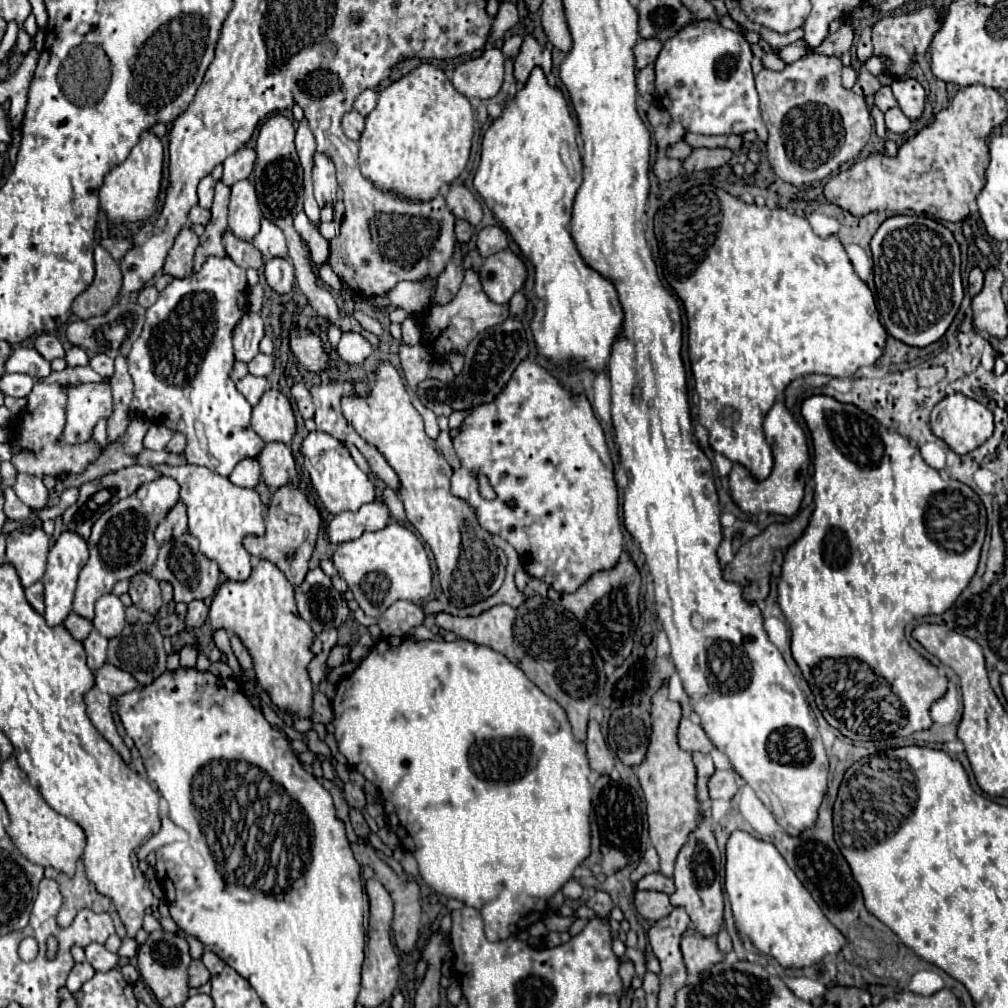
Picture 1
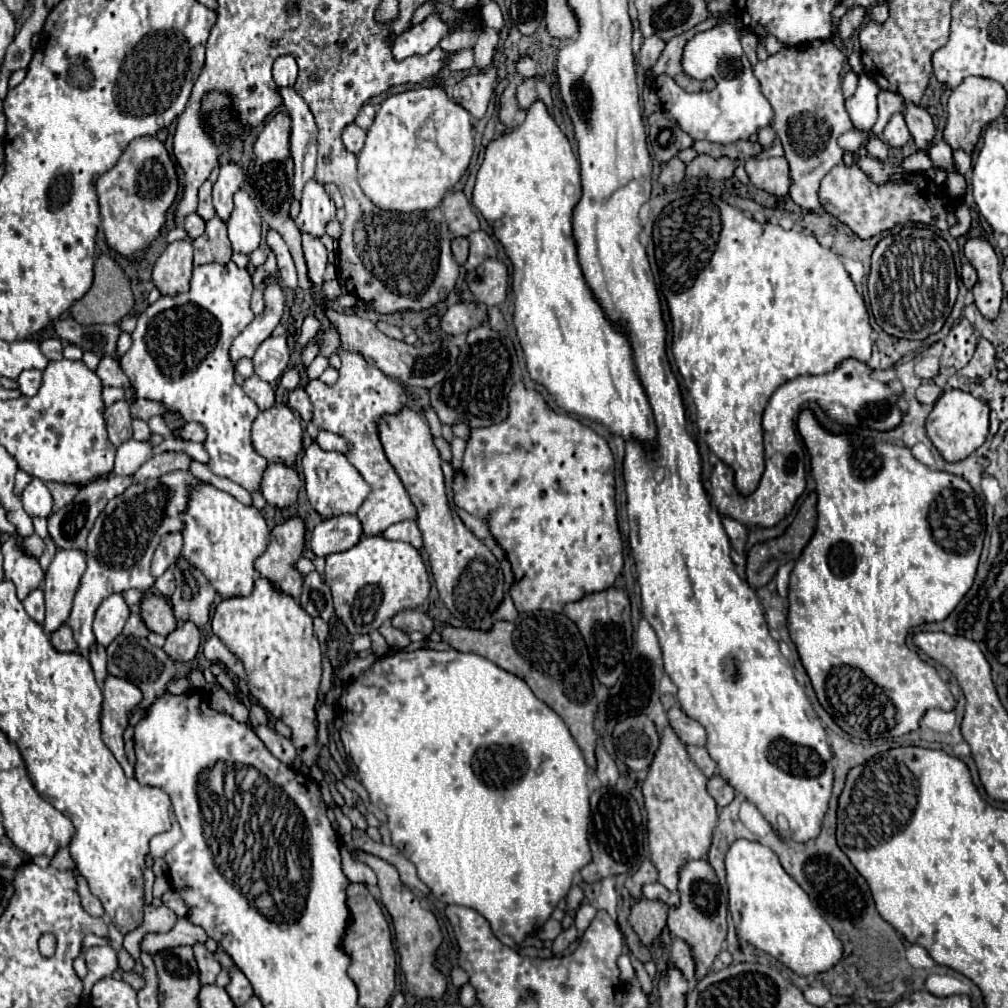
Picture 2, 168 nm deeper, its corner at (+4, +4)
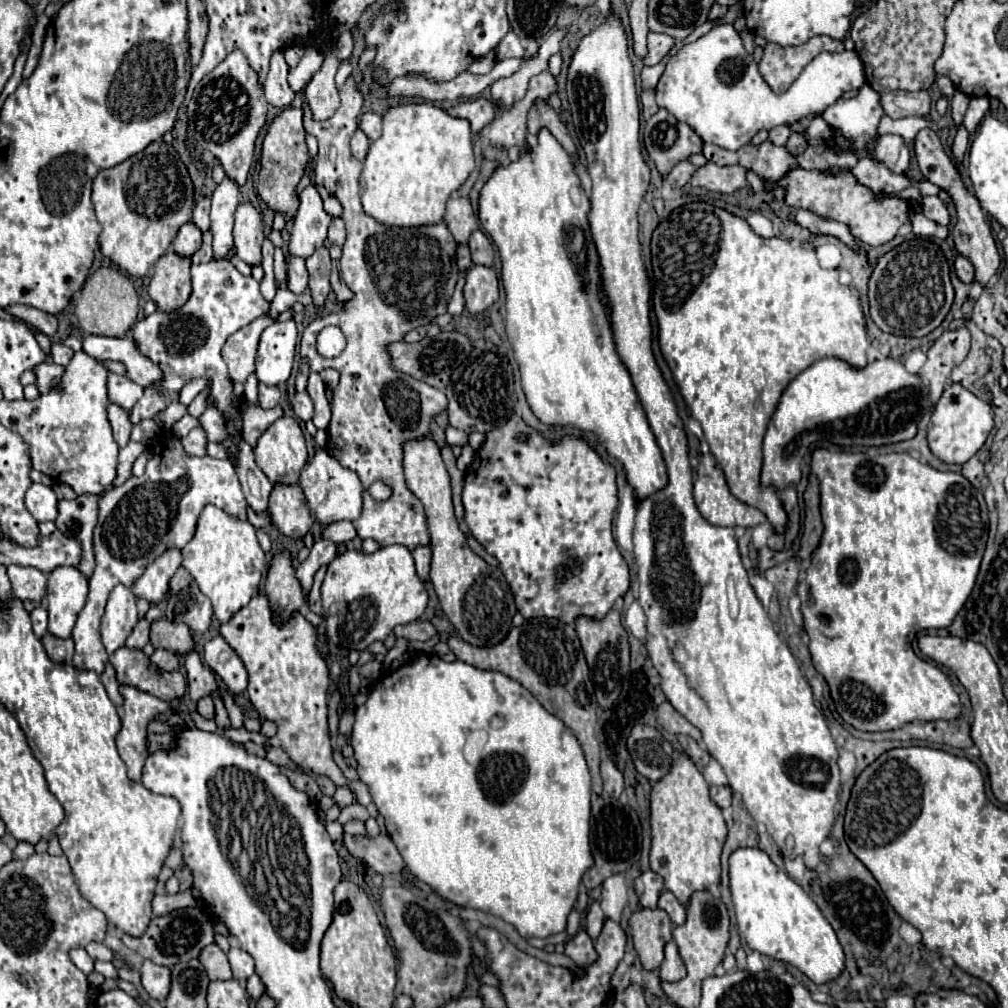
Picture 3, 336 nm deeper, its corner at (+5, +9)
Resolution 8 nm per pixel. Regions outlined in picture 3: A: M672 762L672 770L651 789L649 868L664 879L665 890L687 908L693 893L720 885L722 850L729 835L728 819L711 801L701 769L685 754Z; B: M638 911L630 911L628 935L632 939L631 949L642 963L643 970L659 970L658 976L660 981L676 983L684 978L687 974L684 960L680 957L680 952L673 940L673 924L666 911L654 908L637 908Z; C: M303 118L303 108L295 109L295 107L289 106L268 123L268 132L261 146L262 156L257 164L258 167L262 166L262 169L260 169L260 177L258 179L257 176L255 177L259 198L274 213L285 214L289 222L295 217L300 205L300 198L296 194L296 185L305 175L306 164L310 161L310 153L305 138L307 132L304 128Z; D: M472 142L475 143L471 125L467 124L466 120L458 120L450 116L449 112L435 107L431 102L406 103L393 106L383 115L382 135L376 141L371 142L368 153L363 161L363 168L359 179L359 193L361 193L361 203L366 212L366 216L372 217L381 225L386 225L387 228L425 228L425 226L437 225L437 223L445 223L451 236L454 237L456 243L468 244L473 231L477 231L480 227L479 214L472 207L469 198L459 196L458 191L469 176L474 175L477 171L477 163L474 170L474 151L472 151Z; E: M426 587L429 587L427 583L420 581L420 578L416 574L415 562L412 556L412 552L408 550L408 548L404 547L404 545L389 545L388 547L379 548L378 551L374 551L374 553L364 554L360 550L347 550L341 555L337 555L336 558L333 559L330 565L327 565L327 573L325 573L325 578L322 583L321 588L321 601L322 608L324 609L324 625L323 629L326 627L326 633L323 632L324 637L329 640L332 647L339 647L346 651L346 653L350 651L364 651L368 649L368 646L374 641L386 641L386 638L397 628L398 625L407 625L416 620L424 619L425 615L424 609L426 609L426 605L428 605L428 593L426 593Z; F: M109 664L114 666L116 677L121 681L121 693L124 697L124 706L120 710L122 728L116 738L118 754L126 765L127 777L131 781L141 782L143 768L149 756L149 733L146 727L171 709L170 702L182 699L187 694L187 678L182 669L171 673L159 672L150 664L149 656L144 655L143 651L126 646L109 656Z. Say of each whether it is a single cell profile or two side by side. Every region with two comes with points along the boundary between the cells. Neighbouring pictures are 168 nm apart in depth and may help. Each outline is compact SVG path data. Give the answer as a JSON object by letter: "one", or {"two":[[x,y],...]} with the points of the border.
{"A":"one","B":{"two":[[673,940],[663,949],[663,959],[659,969]]},"C":"one","D":{"two":[[457,193],[454,192],[447,199],[444,205],[443,221]]},"E":"one","F":{"two":[[121,686],[129,685],[169,702]]}}

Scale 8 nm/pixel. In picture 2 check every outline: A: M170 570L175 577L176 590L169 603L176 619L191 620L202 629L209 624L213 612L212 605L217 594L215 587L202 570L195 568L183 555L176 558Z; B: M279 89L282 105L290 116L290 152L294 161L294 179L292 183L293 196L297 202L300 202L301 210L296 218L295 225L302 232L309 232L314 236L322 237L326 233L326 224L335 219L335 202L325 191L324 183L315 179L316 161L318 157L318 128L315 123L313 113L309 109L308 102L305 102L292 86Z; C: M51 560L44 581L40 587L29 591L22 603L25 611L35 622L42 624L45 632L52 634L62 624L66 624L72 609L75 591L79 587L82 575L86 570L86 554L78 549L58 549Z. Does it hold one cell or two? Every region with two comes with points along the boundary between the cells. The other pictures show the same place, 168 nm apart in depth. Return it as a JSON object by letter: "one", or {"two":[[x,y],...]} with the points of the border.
{"A":"one","B":{"two":[[314,177],[303,186],[300,201]]},"C":{"two":[[41,586],[45,609],[42,623]]}}

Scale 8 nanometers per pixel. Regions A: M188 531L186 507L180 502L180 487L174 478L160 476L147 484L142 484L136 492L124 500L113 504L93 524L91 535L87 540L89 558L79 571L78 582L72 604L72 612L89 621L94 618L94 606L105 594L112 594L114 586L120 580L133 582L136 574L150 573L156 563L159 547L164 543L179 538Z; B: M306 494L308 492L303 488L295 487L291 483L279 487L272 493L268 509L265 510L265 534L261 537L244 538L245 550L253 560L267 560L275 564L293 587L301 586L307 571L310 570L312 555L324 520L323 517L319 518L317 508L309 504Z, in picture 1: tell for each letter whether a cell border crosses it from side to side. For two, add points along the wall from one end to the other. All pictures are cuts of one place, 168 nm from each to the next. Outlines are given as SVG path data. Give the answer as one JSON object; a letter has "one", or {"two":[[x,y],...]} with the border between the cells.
{"A":{"two":[[179,501],[155,526],[153,537],[159,546]]},"B":"one"}

